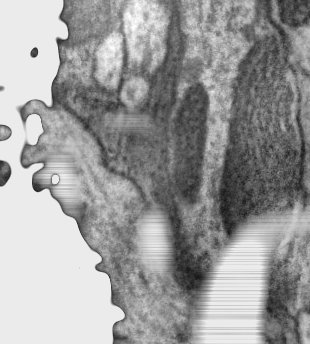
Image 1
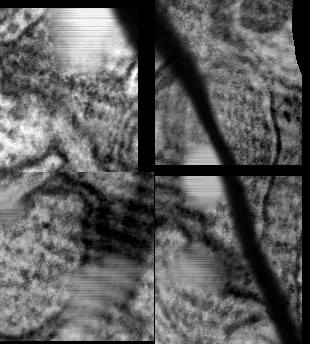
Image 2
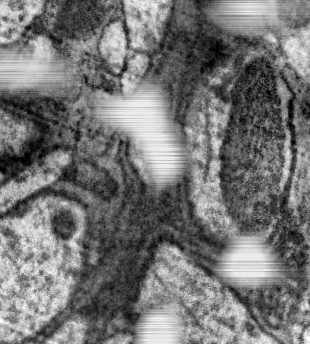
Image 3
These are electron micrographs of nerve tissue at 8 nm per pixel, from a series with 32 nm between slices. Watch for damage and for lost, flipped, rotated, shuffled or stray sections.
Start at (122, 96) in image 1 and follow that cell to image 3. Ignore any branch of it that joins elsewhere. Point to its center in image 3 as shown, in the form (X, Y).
(139, 65)

